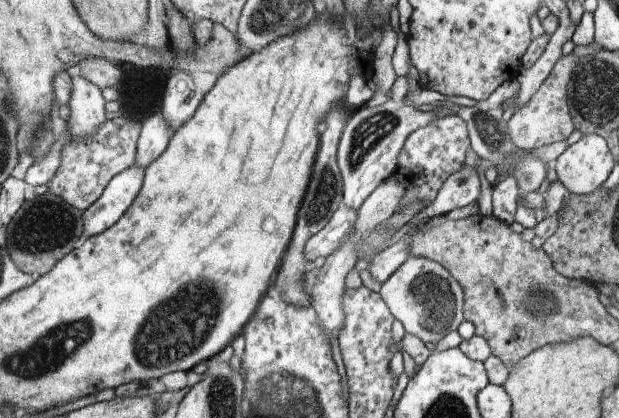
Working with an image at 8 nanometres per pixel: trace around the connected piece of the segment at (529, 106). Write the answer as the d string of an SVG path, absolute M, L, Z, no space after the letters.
M572 53L561 56L534 95L513 115L508 123L509 138L518 149L536 149L565 140L571 134L573 123L569 114L566 86L578 60L579 58Z

